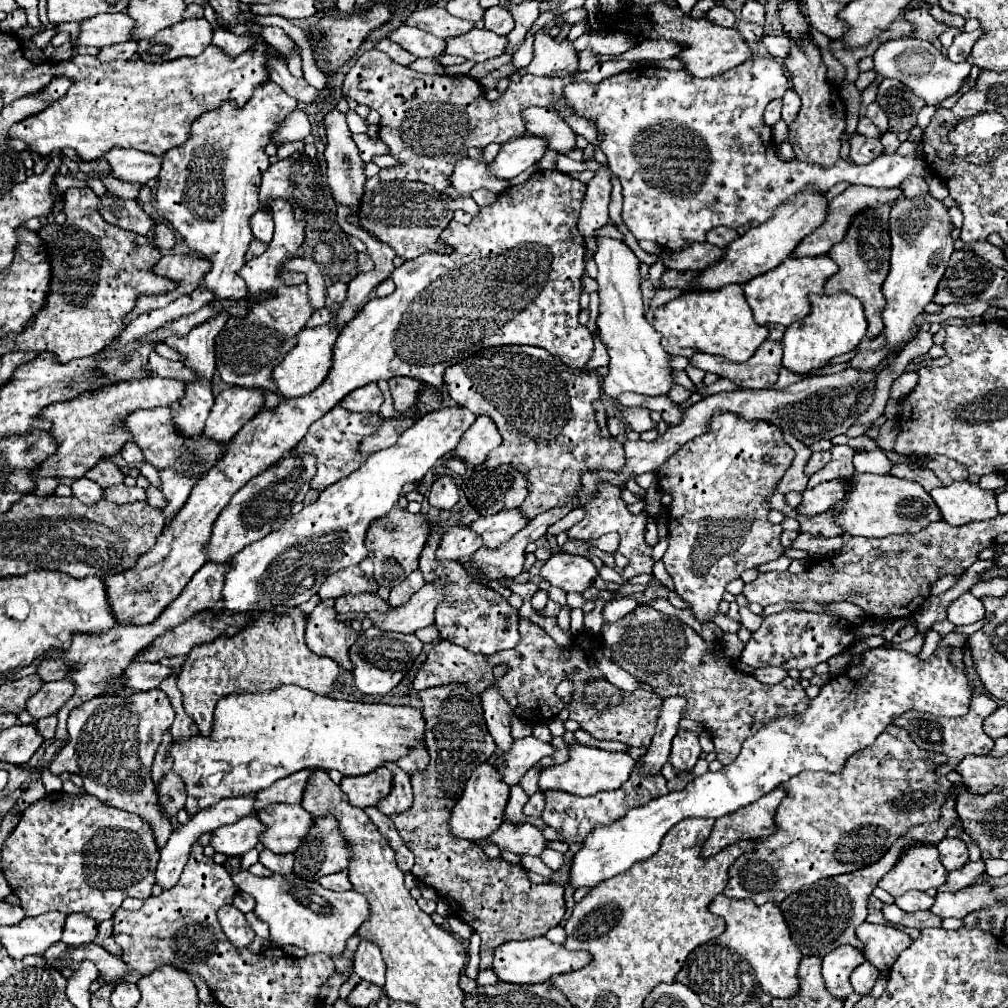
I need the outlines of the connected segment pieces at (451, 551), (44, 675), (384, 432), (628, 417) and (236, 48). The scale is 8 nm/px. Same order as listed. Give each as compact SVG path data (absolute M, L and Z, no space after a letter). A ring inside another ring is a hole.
M452 526L450 530L444 532L440 548L438 548L438 558L460 558L460 556L470 556L474 550L482 546L482 538L470 530L470 526Z
M44 660L38 668L38 674L44 682L54 682L66 678L70 672L70 666L66 666L62 660Z
M384 420L384 424L380 426L380 430L378 430L374 436L370 436L370 438L366 438L366 440L362 442L360 452L362 452L364 456L370 456L370 454L374 454L374 452L378 452L378 450L384 450L384 448L394 446L396 440L398 440L396 420Z
M620 406L624 412L624 420L632 426L632 430L636 432L646 432L654 428L654 422L650 420L650 410L646 408L624 408Z
M212 20L210 24L212 24L212 30L216 32L216 46L220 46L222 50L226 50L226 54L230 54L230 56L236 56L240 50L244 52L244 50L250 48L252 44L262 42L260 38L250 38L250 36L236 36L236 34L230 34L228 30L222 30L220 24L218 24L216 20Z

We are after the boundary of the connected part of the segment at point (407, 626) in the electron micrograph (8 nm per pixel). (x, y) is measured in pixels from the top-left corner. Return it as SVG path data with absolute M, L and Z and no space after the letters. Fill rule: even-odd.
M440 580L438 586L426 584L420 592L416 592L404 606L392 608L386 614L368 612L368 620L386 632L400 632L400 634L414 634L420 628L434 624L434 608L442 600L442 590L446 582Z

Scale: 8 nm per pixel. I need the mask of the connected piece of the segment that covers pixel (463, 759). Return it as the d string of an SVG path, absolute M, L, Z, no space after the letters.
M450 684L450 686L428 688L428 690L418 692L418 696L424 704L422 714L426 720L426 748L430 754L430 764L426 772L416 772L412 776L412 790L414 790L412 808L400 816L392 816L392 822L396 824L396 830L402 836L408 850L416 856L416 862L412 866L412 874L416 876L416 880L420 884L434 888L438 896L448 902L452 914L464 920L482 938L480 970L486 970L486 968L492 968L496 946L510 942L510 940L526 940L534 936L544 936L550 928L562 922L564 912L566 912L564 886L556 882L532 884L526 876L526 870L520 864L510 864L504 858L488 858L478 844L454 838L450 834L450 828L448 828L450 810L456 806L458 798L462 796L462 790L470 774L474 772L474 768L492 758L492 754L496 752L496 744L488 734L488 728L482 716L480 698L474 696L470 690L466 690L464 686Z

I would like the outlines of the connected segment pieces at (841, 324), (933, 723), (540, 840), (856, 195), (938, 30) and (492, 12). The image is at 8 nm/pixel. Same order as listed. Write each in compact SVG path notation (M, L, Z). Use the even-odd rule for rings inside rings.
M834 294L834 296L810 296L812 314L788 326L784 334L784 368L794 374L810 374L830 364L834 356L846 354L858 346L858 342L866 336L866 318L862 312L862 304L850 294Z
M976 694L972 698L970 704L970 712L962 718L938 718L932 714L922 714L922 712L906 712L900 718L896 718L896 726L904 728L910 738L914 740L914 744L918 744L918 748L922 750L932 750L932 752L940 752L948 758L948 762L958 764L964 756L968 754L976 754L976 756L984 756L994 748L994 740L984 732L982 722L998 708L996 700L988 698L986 694Z
M504 822L498 832L494 832L490 838L480 840L480 846L486 846L488 842L496 842L500 848L506 848L518 856L540 856L544 848L548 846L548 840L542 836L542 832L532 824L512 826L510 822Z
M848 186L840 196L836 196L830 202L830 212L826 222L816 228L812 234L808 234L794 250L794 258L802 258L802 256L820 256L826 254L834 244L842 242L842 238L846 236L846 230L850 228L850 218L854 218L854 214L860 214L862 210L870 210L874 206L884 206L884 204L892 204L894 200L898 200L902 196L902 188L872 188L872 186Z
M924 4L920 10L908 12L906 18L914 26L914 32L912 32L914 38L932 42L932 40L936 40L944 32L944 26L930 16L930 4Z
M492 6L484 14L484 28L494 32L494 34L506 36L514 28L514 20L512 20L512 16L510 16L510 12L506 8Z

